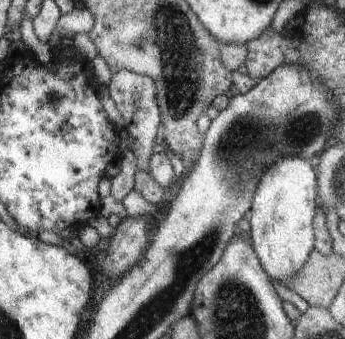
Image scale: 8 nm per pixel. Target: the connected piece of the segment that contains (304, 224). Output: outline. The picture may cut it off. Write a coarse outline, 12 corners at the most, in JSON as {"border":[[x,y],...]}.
{"border":[[314,163],[267,165],[247,239],[289,284],[315,249]]}

